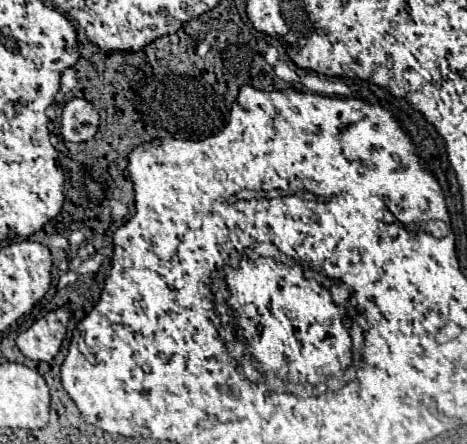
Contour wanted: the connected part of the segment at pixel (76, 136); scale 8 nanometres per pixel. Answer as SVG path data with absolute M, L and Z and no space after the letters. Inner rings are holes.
M74 98L62 110L60 134L70 142L86 142L98 132L99 122L100 117L90 102Z

